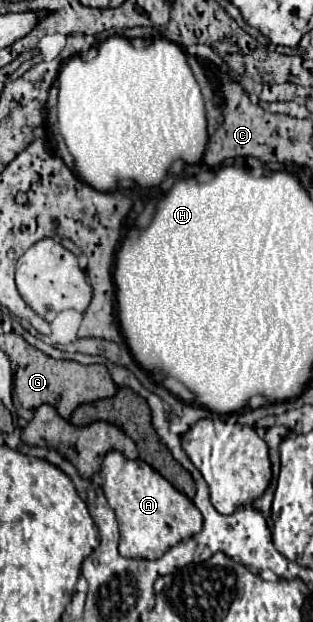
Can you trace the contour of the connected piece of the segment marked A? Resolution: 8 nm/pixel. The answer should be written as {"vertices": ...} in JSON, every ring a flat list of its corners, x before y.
{"vertices":[[109,452,101,466,103,492,113,508,119,530,119,554,125,558,145,558,157,560,171,546,187,536,197,534,203,528,203,516,195,504,175,490,157,470,153,470,143,460,129,460,121,452]]}

